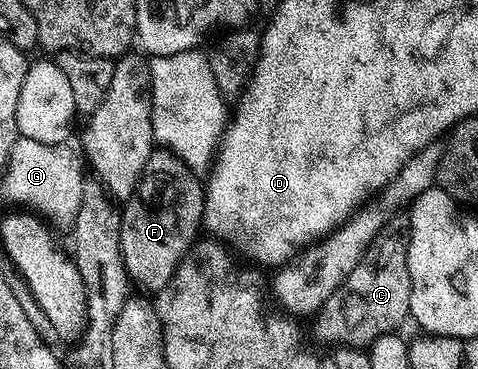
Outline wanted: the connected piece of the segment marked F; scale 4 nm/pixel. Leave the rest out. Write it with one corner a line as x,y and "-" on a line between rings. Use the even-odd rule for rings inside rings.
154,151
150,159
146,159
146,167
142,171
136,191
128,198
122,209
120,219
120,254
124,260
124,270
128,273
129,282
140,289
145,289
149,295
159,293
174,275
182,260
192,248
201,232
204,219
205,186
200,186
197,174
185,161
173,156
167,151

